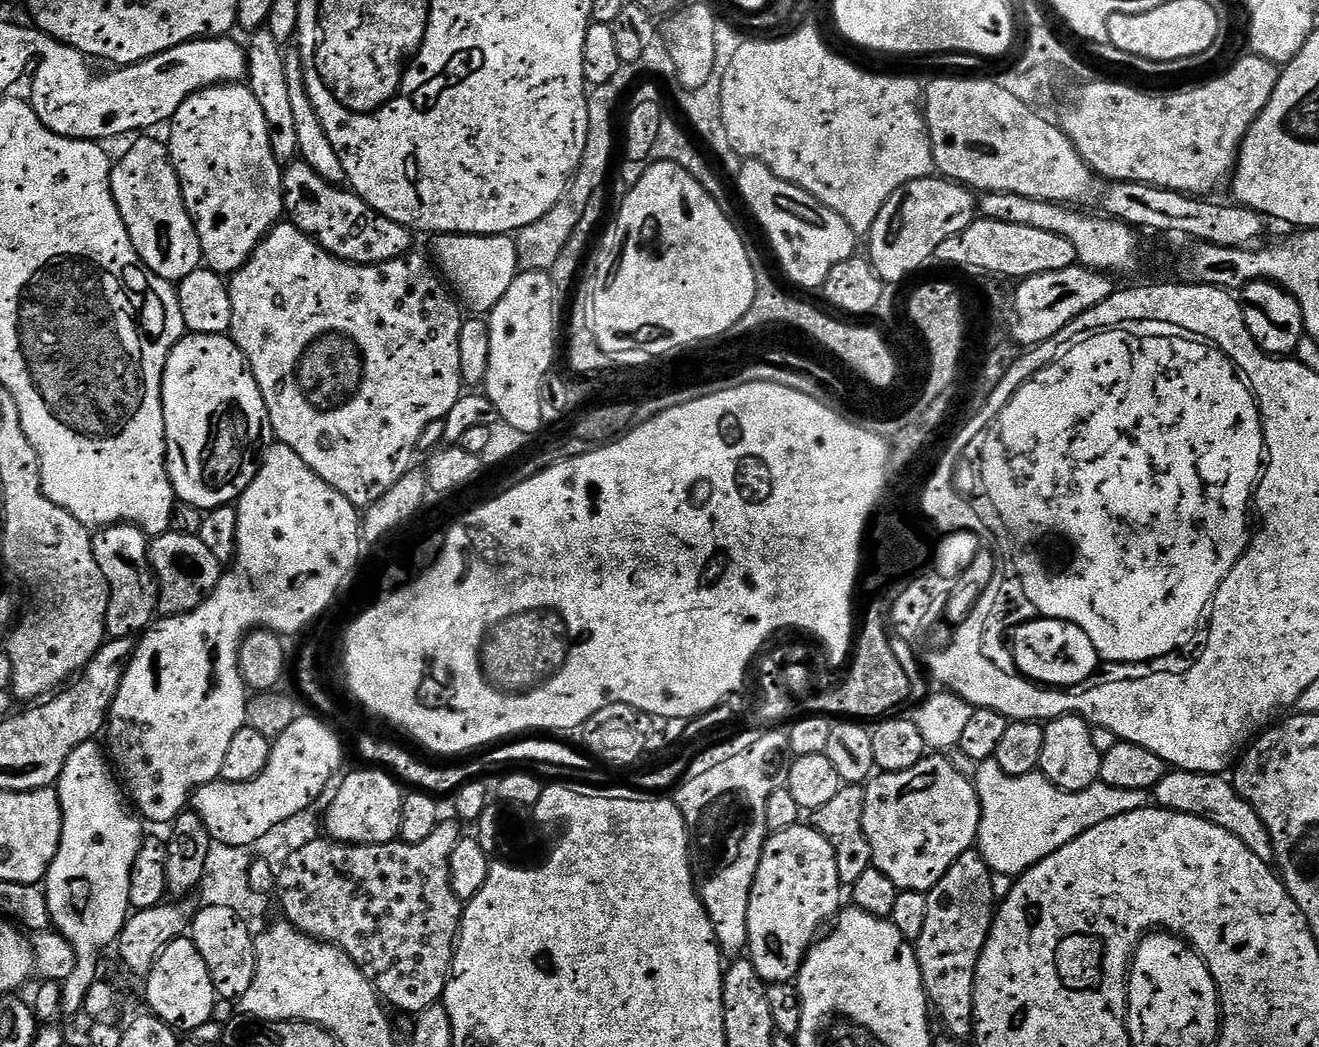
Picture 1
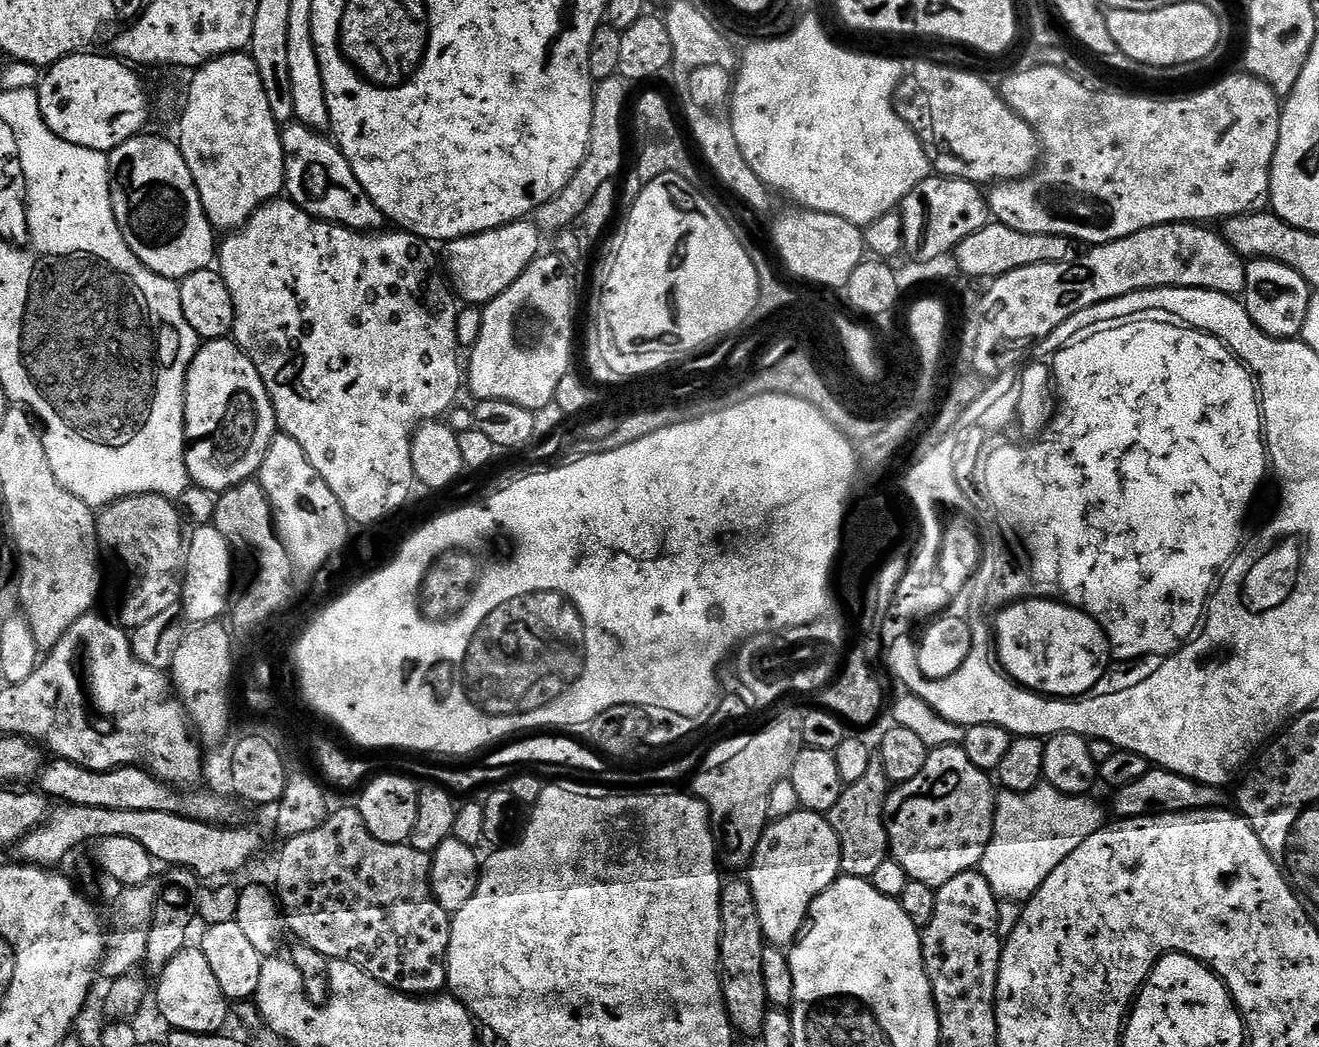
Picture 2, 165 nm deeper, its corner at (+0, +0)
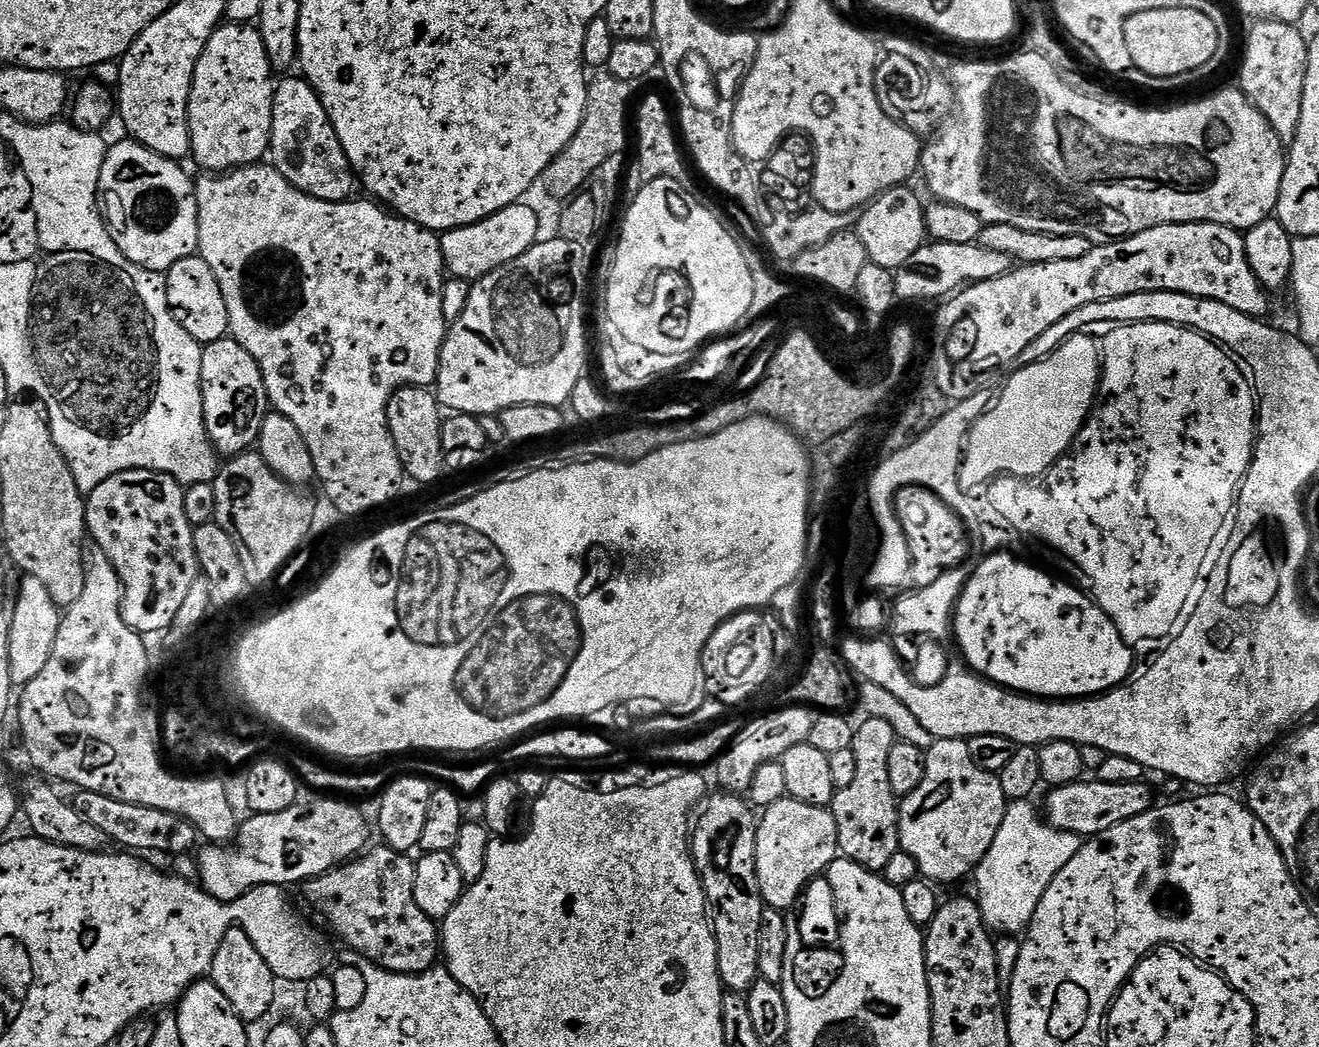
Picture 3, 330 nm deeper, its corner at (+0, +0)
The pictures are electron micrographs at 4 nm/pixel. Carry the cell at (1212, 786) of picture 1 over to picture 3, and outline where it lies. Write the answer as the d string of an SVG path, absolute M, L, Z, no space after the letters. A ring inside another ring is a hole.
M1093 778L1089 784L1084 783L1067 784L1047 793L1049 796L1046 820L1059 832L1072 832L1077 838L1100 836L1110 830L1110 826L1118 826L1118 822L1141 816L1154 804L1151 790L1144 784L1136 784L1135 779L1106 782Z

